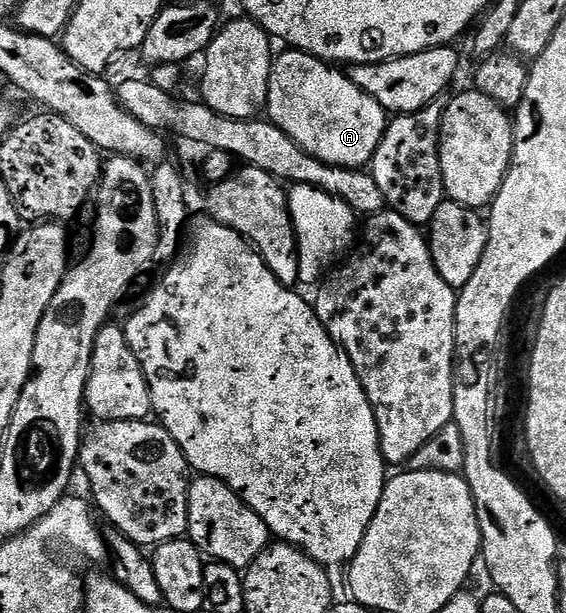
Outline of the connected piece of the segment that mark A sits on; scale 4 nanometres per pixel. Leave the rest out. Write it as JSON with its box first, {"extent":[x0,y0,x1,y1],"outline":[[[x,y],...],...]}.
{"extent":[264,49,388,169],"outline":[[[293,49],[283,50],[283,55],[273,60],[270,65],[270,80],[268,81],[268,97],[264,108],[265,114],[271,123],[274,123],[284,133],[288,135],[300,147],[306,151],[311,157],[319,159],[324,163],[329,163],[333,167],[346,167],[351,169],[362,169],[373,159],[376,149],[380,145],[380,141],[386,132],[388,122],[388,112],[381,107],[372,97],[368,97],[368,93],[364,93],[354,82],[351,81],[349,74],[345,70],[339,69],[337,66],[331,65],[324,59],[318,59],[314,55],[308,54],[306,51],[295,51]]]}

